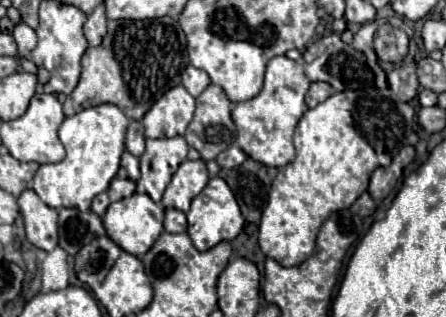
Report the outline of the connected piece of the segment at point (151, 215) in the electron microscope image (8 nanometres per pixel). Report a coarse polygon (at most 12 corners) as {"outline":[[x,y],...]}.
{"outline":[[135,192],[107,208],[107,236],[143,256],[163,232],[165,208]]}

